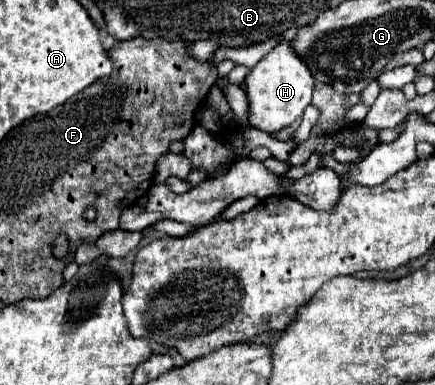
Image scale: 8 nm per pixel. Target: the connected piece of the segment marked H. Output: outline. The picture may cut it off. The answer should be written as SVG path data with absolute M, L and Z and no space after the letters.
M281 41L245 77L245 93L249 99L249 125L265 133L277 133L289 127L295 119L303 115L305 107L311 103L313 85L315 79L311 77L307 65L293 53L289 41Z

